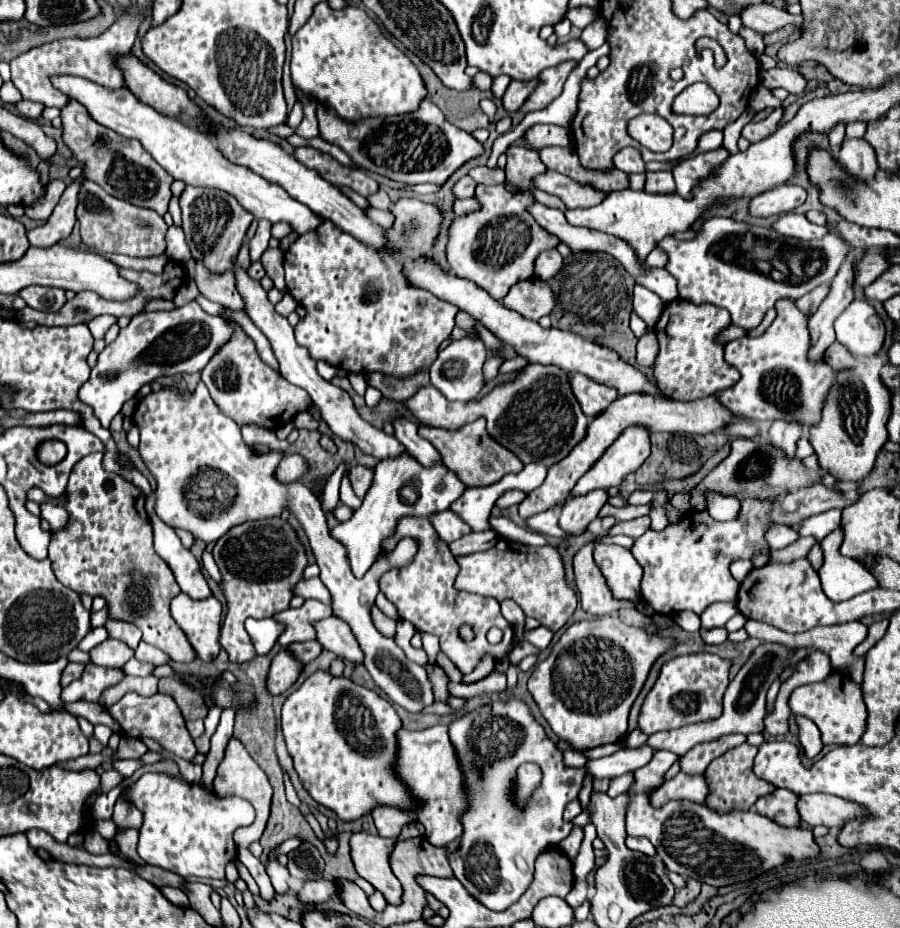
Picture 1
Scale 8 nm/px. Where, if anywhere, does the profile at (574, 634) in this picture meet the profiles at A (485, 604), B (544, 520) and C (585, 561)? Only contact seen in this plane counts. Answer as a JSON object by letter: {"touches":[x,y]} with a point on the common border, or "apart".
{"A":"apart","B":"apart","C":{"touches":[605,614]}}

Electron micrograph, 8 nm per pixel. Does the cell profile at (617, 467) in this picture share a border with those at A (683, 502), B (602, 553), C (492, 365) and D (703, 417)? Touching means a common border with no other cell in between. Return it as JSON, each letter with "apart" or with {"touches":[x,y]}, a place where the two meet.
{"A":"apart","B":"apart","C":"apart","D":{"touches":[605,450]}}

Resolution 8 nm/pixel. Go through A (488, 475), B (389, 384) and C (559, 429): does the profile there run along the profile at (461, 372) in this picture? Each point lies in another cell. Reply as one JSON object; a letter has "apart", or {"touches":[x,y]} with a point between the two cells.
{"A":"apart","B":{"touches":[428,375]},"C":{"touches":[446,397]}}

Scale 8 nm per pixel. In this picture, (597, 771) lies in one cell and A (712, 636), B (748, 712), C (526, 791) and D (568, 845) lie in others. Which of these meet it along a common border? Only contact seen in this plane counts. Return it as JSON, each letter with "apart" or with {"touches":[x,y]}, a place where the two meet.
{"A":"apart","B":{"touches":[651,746]},"C":{"touches":[534,791]},"D":{"touches":[567,836]}}

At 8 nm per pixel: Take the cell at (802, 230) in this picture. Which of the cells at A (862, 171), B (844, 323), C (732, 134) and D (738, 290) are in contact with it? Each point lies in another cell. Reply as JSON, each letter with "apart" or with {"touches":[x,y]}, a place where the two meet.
{"A":"apart","B":"apart","C":"apart","D":{"touches":[796,239]}}

